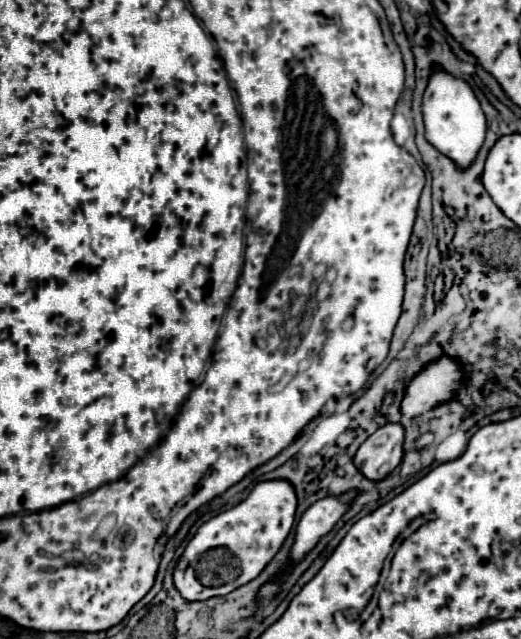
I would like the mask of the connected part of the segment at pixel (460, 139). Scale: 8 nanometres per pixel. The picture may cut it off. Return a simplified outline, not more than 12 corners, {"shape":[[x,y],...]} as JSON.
{"shape":[[434,65],[426,139],[458,167],[476,159],[486,117],[464,79]]}

